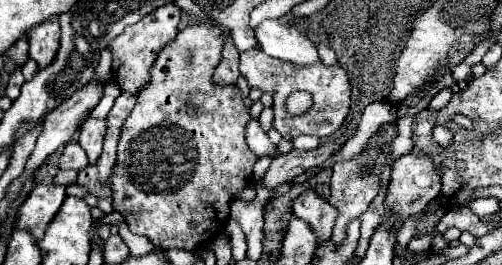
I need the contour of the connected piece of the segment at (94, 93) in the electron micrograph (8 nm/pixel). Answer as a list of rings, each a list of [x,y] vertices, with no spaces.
[[[89,81],[85,87],[73,93],[69,101],[63,101],[57,109],[53,109],[53,113],[49,113],[49,117],[43,119],[43,131],[27,161],[25,177],[33,177],[37,169],[43,165],[43,161],[57,151],[57,147],[71,141],[79,125],[79,119],[99,103],[101,95],[103,95],[103,87],[97,85],[95,81]]]

